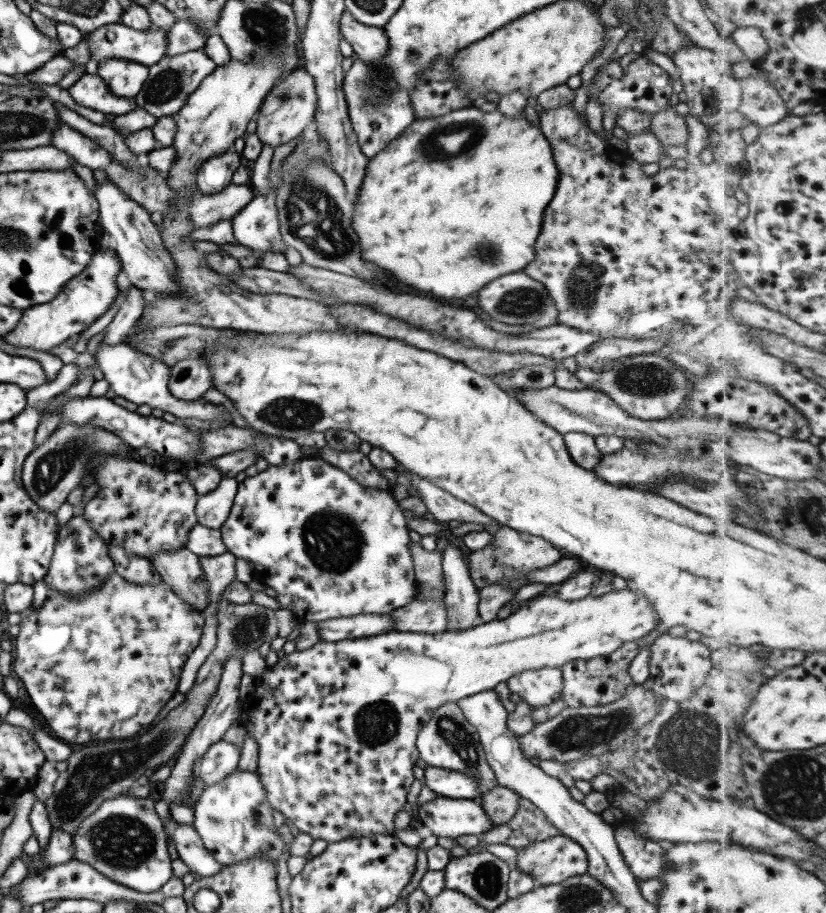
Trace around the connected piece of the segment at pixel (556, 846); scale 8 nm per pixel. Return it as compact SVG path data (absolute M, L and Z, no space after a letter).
M562 834L518 848L517 863L538 885L558 884L571 876L584 875L589 865L584 848Z

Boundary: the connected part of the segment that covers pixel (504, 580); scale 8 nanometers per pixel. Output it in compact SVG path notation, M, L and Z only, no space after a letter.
M501 526L488 546L468 552L468 570L471 582L479 590L499 582L504 588L518 593L527 584L527 574L537 568L546 568L562 560L566 554L548 543L544 538L528 535L512 528Z

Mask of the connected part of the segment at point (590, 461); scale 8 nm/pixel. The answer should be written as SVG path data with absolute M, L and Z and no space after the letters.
M567 432L563 437L570 457L572 461L576 462L576 465L591 471L600 464L602 456L596 448L595 436L582 432Z

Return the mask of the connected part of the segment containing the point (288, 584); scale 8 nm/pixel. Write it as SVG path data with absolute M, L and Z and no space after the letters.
M315 455L282 466L269 465L257 476L247 477L243 482L240 482L228 519L219 530L222 532L222 541L226 545L226 550L236 558L247 560L262 584L276 592L276 601L280 602L280 609L288 610L299 621L317 623L326 619L356 615L388 615L395 609L403 608L406 604L415 601L418 582L410 552L412 541L409 537L410 530L407 527L409 517L410 514L400 508L392 491L364 487L345 471L330 465L330 462Z

